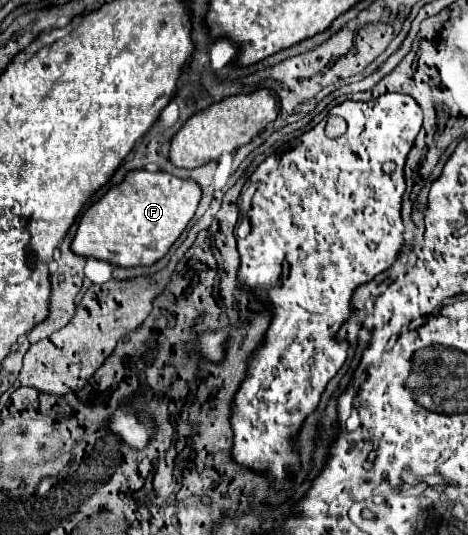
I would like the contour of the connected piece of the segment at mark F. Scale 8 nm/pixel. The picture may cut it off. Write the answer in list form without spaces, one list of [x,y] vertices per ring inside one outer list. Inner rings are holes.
[[[135,169],[125,175],[125,179],[109,189],[97,203],[93,203],[79,221],[75,239],[71,243],[71,251],[83,257],[95,257],[109,261],[111,265],[119,267],[135,267],[135,265],[153,265],[159,261],[169,247],[179,239],[191,217],[195,215],[195,209],[201,201],[201,189],[191,179],[179,179],[165,171],[149,173],[145,169]]]

